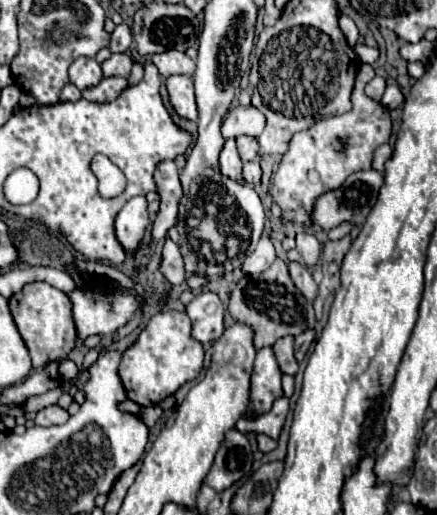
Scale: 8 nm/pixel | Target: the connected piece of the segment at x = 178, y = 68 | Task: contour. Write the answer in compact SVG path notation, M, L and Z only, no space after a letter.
M165 50L161 54L153 54L151 60L159 68L161 76L165 76L165 78L169 78L173 74L189 74L191 76L195 70L195 62L185 52L179 52L179 50Z

